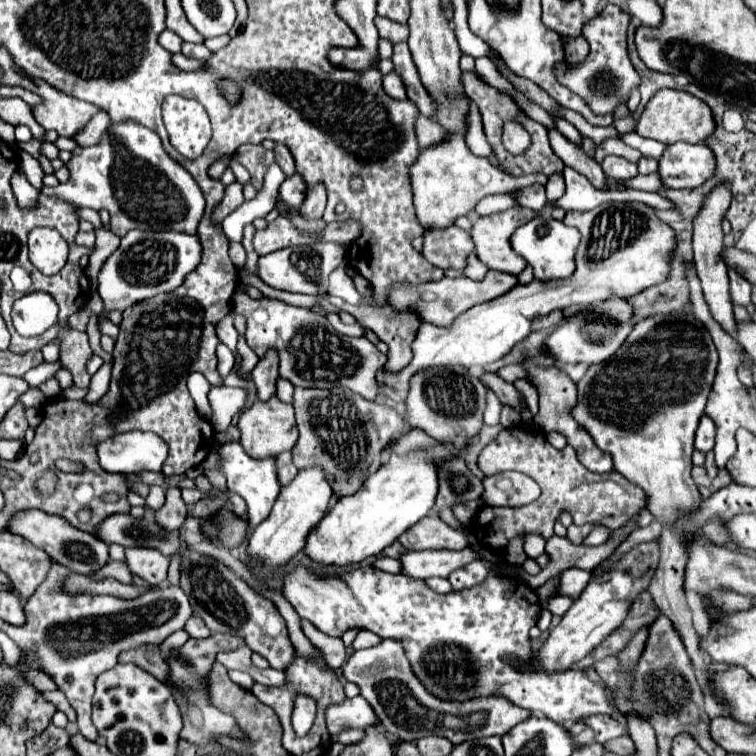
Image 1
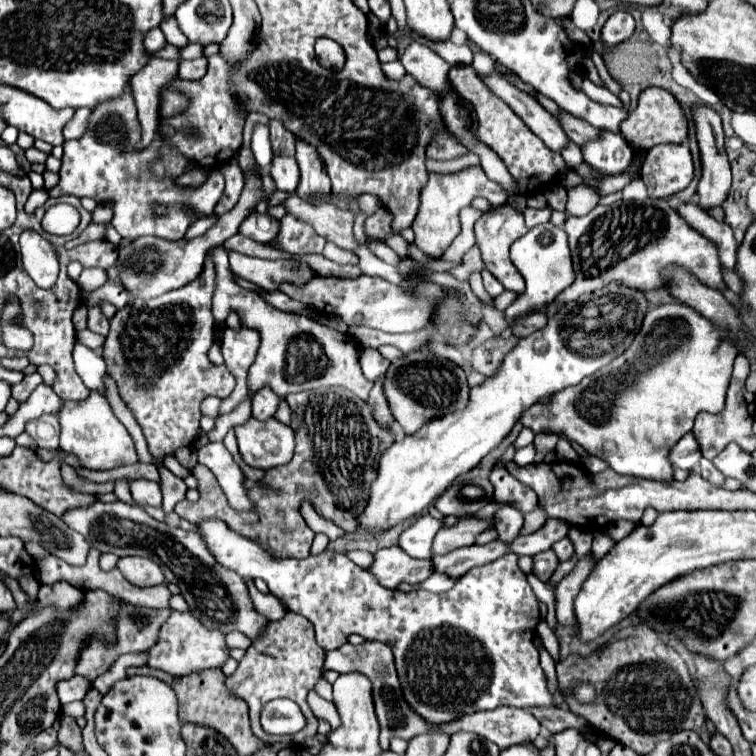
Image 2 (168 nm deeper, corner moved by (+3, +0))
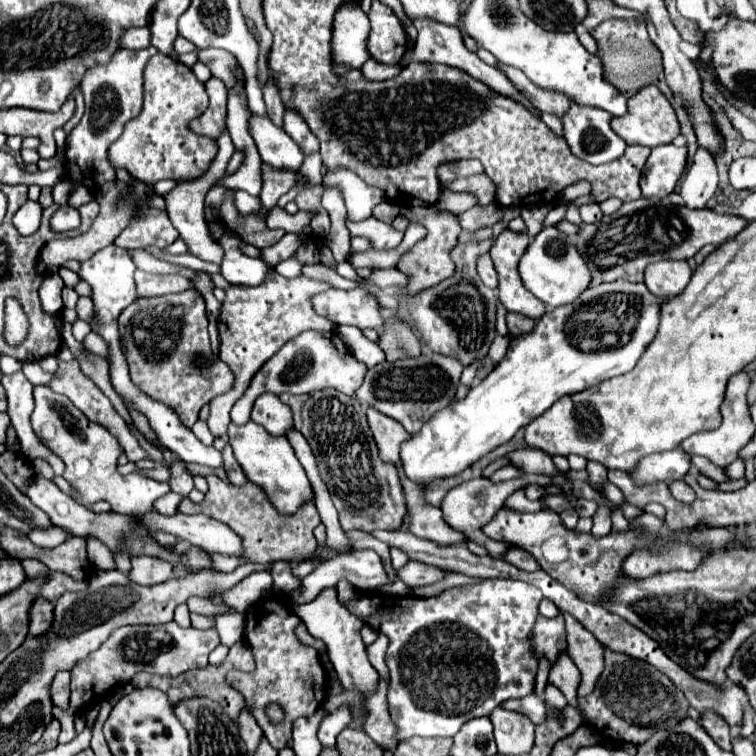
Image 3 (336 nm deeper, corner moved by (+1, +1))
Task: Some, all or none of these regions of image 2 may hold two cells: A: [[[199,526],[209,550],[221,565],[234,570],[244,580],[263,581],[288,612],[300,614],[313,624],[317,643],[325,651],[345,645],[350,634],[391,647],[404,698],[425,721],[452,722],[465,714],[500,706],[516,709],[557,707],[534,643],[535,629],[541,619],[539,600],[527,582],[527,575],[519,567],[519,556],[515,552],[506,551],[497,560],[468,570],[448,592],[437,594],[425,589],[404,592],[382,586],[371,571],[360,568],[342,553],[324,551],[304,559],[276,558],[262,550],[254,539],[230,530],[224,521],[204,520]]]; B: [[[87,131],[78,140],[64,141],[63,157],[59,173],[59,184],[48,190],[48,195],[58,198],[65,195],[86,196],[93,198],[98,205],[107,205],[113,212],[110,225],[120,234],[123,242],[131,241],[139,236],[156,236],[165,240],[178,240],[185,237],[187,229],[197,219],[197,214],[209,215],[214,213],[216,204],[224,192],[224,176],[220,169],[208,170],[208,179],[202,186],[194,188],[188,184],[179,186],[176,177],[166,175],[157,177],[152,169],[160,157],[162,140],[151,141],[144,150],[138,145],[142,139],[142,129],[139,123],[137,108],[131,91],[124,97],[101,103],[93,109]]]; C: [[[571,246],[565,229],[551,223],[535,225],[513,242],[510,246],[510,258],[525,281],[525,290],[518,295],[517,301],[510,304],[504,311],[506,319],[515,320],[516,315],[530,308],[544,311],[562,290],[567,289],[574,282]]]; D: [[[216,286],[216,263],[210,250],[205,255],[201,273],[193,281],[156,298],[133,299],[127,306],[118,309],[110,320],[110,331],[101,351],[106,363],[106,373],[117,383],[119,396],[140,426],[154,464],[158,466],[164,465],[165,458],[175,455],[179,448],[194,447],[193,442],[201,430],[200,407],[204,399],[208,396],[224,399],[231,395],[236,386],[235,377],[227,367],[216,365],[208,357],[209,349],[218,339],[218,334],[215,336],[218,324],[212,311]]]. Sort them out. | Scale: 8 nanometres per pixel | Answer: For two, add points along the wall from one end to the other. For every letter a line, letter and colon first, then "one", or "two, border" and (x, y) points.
A: one
B: one
C: one
D: one

